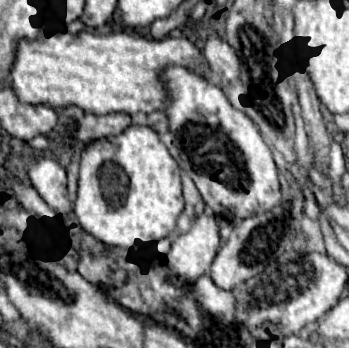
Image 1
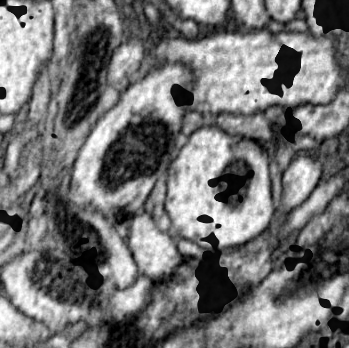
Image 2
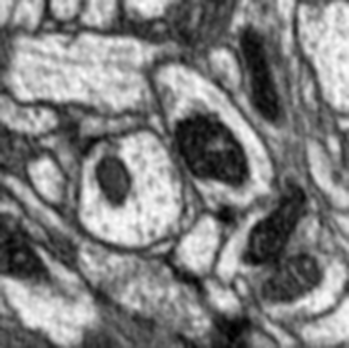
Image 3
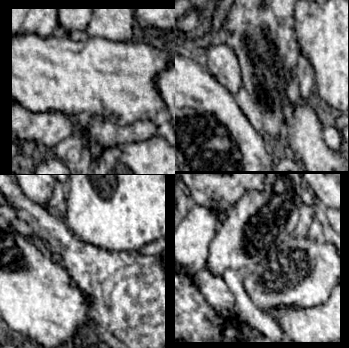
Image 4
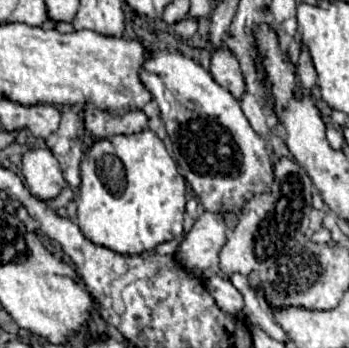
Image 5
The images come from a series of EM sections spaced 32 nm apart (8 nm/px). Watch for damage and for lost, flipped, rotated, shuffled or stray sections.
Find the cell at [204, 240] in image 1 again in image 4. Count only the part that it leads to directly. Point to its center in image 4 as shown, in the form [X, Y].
[187, 251]

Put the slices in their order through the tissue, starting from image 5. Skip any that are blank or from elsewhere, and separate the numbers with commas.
5, 4, 3, 2, 1

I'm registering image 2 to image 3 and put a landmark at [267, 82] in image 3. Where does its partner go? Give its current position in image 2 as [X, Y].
[81, 82]

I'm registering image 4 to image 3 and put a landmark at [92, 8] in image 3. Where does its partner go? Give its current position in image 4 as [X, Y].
[103, 16]

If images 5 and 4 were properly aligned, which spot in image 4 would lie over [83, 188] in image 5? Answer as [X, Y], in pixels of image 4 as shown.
[73, 188]

